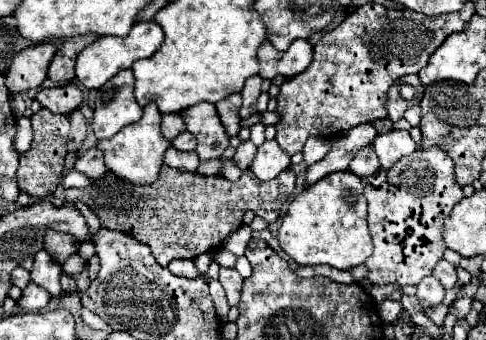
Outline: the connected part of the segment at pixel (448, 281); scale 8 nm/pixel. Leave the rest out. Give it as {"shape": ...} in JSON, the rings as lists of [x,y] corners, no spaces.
{"shape":[[[439,260],[437,268],[433,270],[433,276],[449,290],[449,288],[453,288],[457,284],[457,266],[449,264],[445,260]]]}

